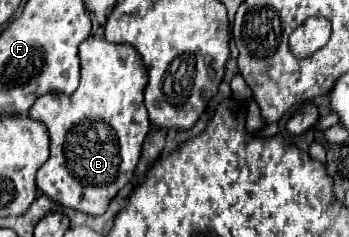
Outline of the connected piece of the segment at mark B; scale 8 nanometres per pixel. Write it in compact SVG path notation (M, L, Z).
M93 36L87 38L79 46L79 58L81 58L81 84L79 84L79 88L71 96L67 96L67 94L55 94L55 92L53 94L43 94L43 96L37 98L37 102L29 110L29 118L37 120L37 122L43 122L47 126L47 130L49 130L49 136L51 136L49 160L37 172L37 188L43 194L51 196L55 202L59 202L59 204L63 204L67 208L75 208L75 210L79 210L83 214L101 216L107 210L109 202L115 198L115 194L131 180L131 176L135 172L135 166L137 166L137 160L141 156L141 144L143 144L143 140L145 140L145 136L149 132L149 118L147 118L147 110L143 106L143 90L145 90L145 84L147 84L147 70L143 66L141 56L135 52L135 48L131 48L127 44L111 44L105 38L93 38Z

